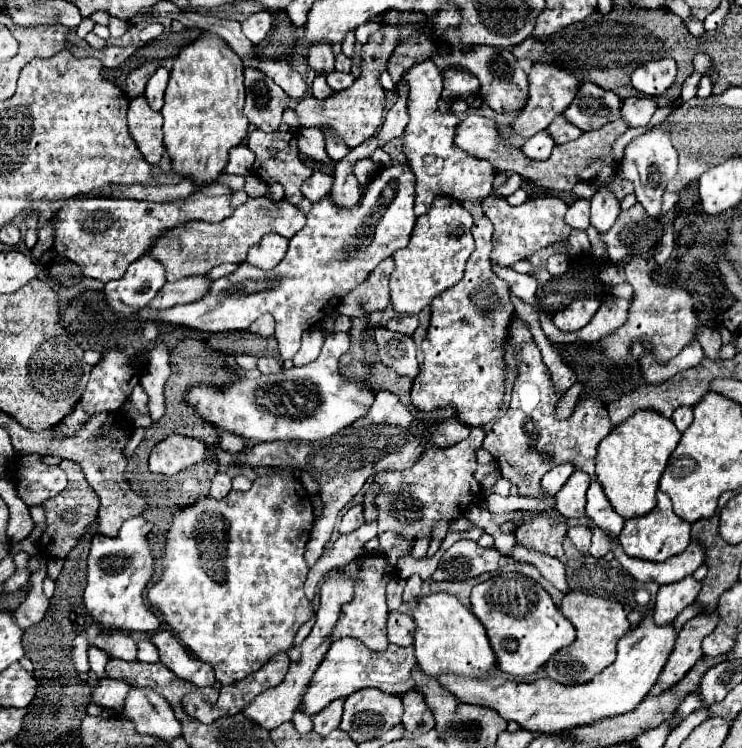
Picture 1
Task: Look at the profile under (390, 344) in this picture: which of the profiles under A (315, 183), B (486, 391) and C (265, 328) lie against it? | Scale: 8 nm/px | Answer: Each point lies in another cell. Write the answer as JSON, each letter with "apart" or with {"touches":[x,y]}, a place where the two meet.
{"A":"apart","B":{"touches":[417,374]},"C":"apart"}

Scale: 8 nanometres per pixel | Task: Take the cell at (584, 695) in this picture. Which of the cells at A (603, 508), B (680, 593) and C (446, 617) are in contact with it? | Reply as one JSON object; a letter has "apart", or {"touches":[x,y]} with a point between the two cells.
{"A":"apart","B":{"touches":[654,621]},"C":{"touches":[462,676]}}

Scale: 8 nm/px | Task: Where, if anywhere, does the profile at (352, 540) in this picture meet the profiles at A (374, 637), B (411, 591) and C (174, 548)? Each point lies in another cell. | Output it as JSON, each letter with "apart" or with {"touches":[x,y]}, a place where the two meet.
{"A":{"touches":[350,560]},"B":"apart","C":{"touches":[303,587]}}

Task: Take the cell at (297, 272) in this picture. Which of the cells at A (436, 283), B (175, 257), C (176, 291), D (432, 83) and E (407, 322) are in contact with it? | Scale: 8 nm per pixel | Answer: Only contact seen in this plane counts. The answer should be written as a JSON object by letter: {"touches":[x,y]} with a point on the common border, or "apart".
{"A":{"touches":[409,238]},"B":{"touches":[301,228]},"C":{"touches":[203,296]},"D":{"touches":[415,186]},"E":"apart"}

